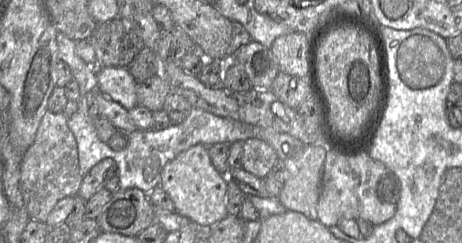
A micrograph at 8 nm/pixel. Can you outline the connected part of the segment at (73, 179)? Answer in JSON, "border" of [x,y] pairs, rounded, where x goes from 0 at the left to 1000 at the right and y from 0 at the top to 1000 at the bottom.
{"border":[[[102,453],[84,510],[74,584],[52,626],[43,679],[43,778],[67,901],[97,914],[128,823],[165,807],[177,753],[167,588],[145,486]]]}

